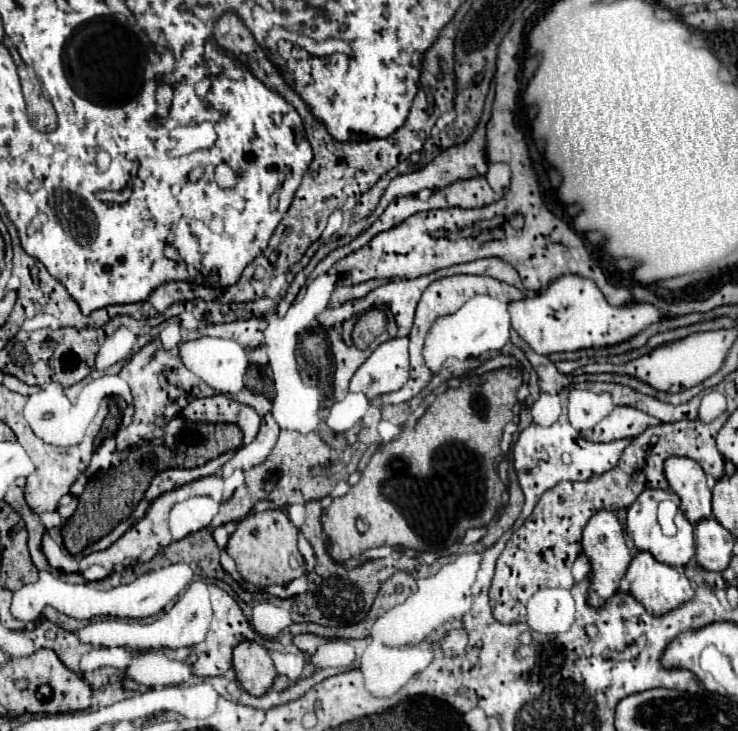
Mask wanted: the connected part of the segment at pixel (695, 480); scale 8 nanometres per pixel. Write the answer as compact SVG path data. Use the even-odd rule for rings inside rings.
M670 457L664 465L664 473L672 491L680 497L680 509L690 523L712 517L712 493L706 485L706 475L696 461L688 457Z

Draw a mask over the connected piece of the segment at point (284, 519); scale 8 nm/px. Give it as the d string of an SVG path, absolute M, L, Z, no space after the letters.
M262 511L244 517L232 533L226 553L234 559L238 573L244 581L266 589L268 585L288 585L292 579L306 573L304 559L296 547L298 529L292 525L284 511Z

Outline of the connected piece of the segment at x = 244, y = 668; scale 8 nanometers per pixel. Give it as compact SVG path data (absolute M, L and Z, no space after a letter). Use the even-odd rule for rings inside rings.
M244 641L234 649L234 671L240 687L254 697L268 693L278 675L270 653L252 641Z

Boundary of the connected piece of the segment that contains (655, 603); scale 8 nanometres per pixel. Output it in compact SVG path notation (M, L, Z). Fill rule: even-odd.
M646 551L636 553L636 557L632 559L632 563L626 571L626 581L630 583L632 597L638 599L638 603L642 603L646 607L646 611L650 611L652 615L666 615L666 613L678 609L682 603L686 603L694 597L694 589L690 587L690 581L688 581L682 567L676 569L676 567L658 563Z

